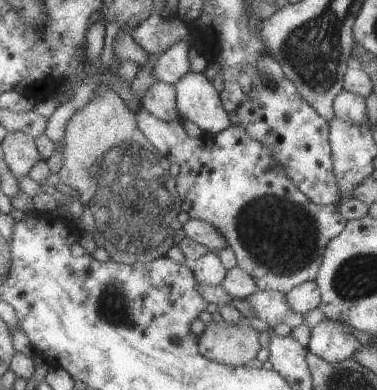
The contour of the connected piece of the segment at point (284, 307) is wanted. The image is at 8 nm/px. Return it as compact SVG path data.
M260 290L246 301L257 315L256 317L268 322L271 326L278 323L286 323L290 328L298 327L298 325L306 326L304 314L291 308L286 292Z

